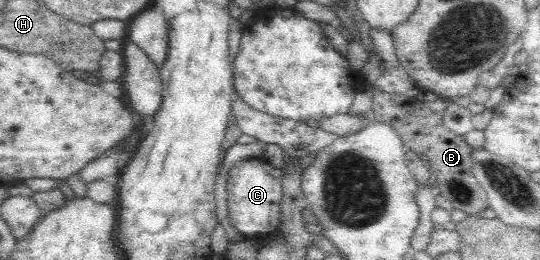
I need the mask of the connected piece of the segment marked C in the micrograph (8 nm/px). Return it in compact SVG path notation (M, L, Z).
M263 157L242 159L231 167L226 181L227 212L229 224L246 238L274 235L279 232L281 223L280 203L283 195L281 168L276 168Z

